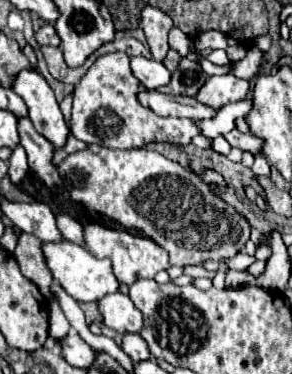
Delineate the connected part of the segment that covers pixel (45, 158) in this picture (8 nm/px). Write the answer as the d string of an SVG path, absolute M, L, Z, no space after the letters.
M19 117L17 129L19 129L21 145L27 151L27 159L29 159L31 171L35 171L45 181L47 187L59 185L57 167L51 163L53 145L43 135L39 135L35 131L35 127L33 127L33 123L31 123L29 117Z

